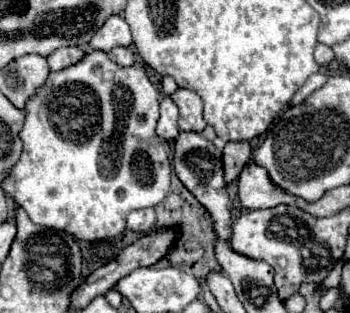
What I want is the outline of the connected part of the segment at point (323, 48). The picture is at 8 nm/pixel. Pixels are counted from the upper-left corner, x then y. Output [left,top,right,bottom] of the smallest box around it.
[315,43,333,65]

